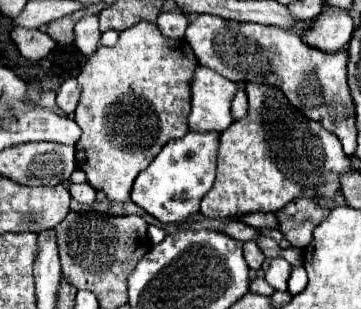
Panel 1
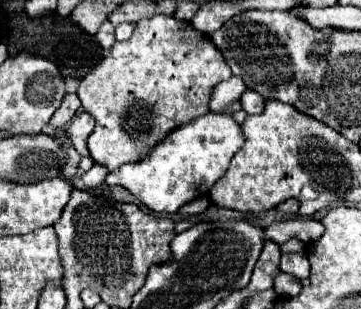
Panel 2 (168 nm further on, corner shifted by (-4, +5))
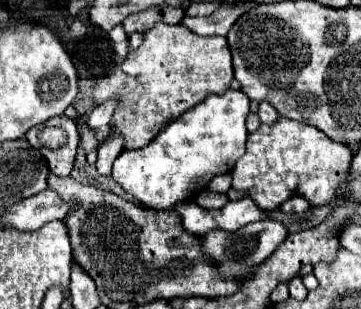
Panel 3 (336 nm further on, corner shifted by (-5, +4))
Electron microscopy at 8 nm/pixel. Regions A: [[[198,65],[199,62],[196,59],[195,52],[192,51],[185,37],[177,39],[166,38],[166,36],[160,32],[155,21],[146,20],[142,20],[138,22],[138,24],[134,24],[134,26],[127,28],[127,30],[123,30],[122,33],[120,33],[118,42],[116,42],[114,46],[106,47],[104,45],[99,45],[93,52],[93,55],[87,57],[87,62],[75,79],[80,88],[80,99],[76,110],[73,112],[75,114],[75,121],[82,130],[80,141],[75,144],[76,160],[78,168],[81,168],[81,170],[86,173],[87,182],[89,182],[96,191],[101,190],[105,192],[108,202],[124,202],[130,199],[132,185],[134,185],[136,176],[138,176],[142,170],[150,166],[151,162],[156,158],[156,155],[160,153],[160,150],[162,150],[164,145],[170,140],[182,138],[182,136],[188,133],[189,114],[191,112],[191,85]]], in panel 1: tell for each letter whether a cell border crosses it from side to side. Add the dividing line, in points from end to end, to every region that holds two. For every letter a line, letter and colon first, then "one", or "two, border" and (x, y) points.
A: one

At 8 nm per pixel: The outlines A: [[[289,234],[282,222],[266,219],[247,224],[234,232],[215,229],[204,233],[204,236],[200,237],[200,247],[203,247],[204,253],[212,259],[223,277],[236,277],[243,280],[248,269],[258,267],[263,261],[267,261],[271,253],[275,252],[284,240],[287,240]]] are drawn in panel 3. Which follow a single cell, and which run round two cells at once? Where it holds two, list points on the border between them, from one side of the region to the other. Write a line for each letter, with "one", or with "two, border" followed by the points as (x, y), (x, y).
A: one

